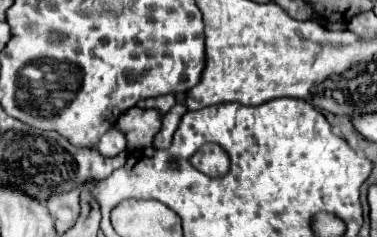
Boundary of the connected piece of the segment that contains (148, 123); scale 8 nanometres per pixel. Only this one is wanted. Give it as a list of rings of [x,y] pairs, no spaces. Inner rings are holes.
[[[132,107],[128,113],[122,113],[118,117],[116,127],[120,127],[128,137],[128,149],[144,149],[150,147],[154,141],[154,135],[162,127],[162,113],[156,109],[140,109]]]

